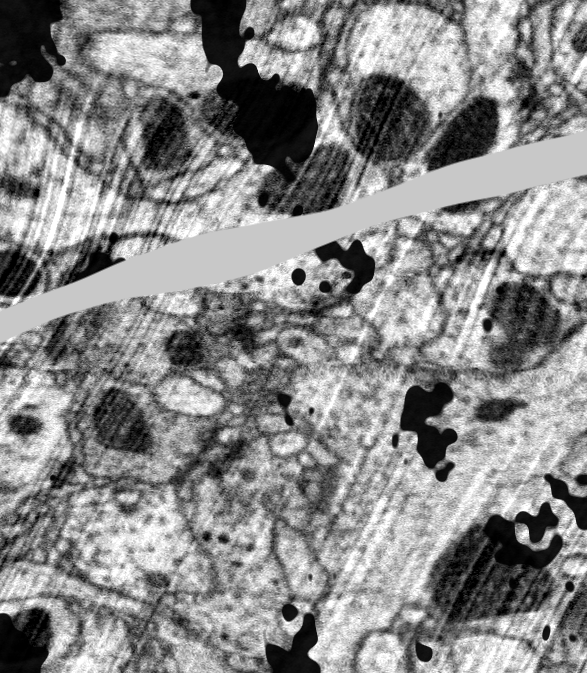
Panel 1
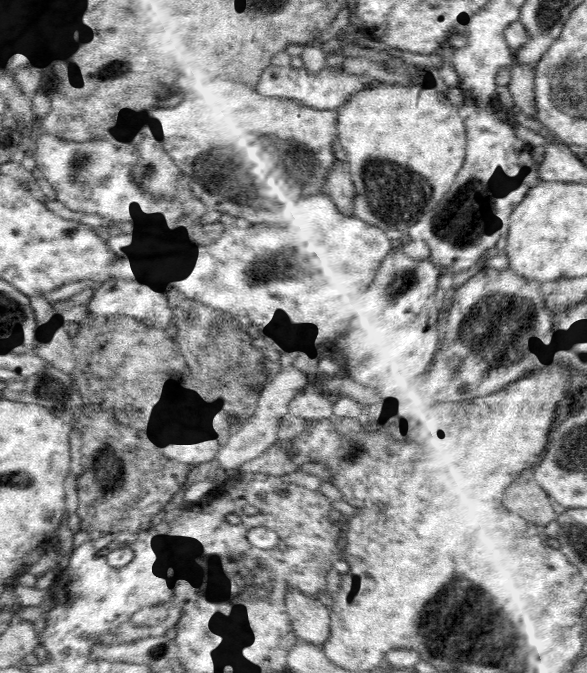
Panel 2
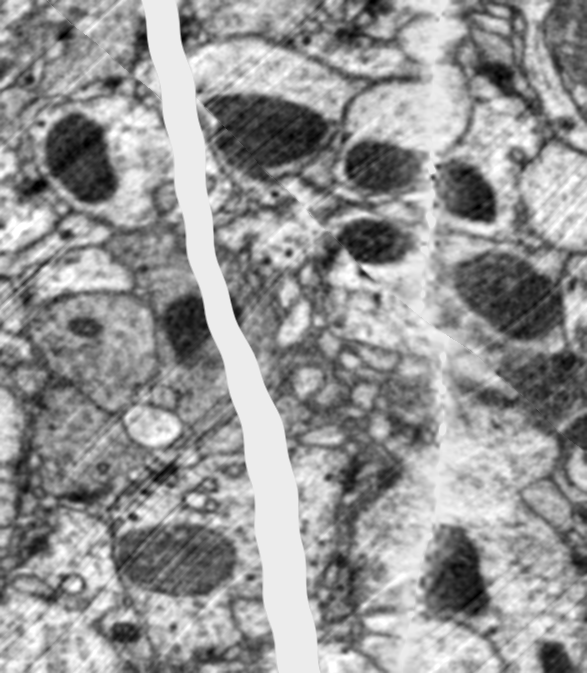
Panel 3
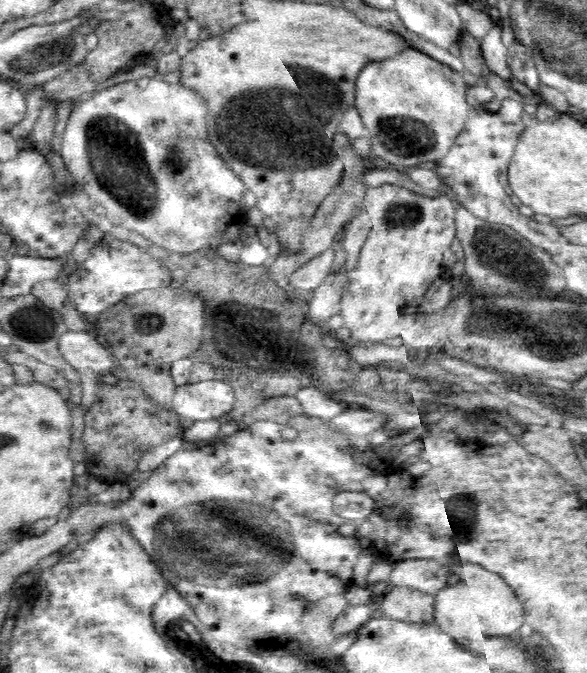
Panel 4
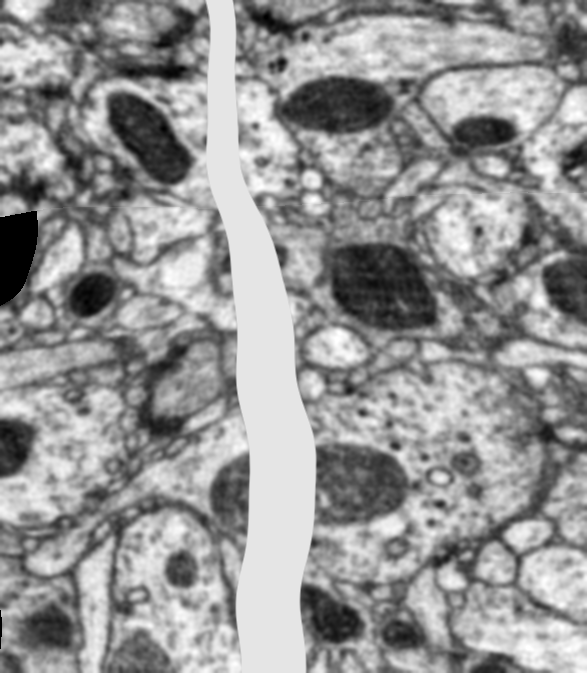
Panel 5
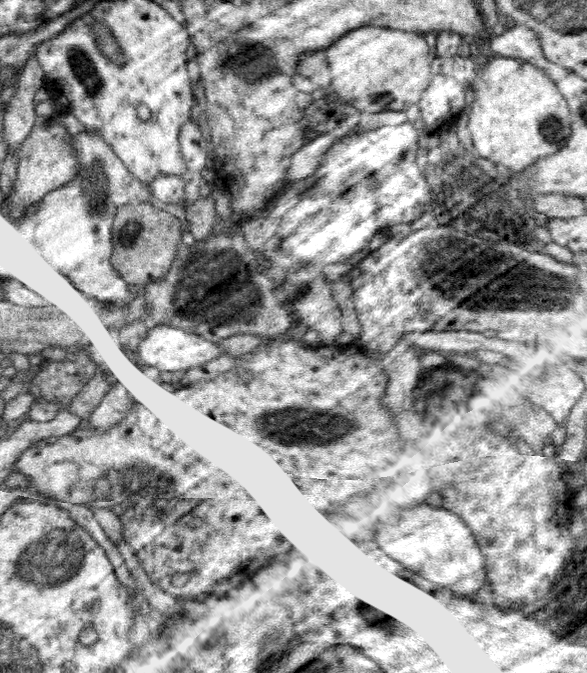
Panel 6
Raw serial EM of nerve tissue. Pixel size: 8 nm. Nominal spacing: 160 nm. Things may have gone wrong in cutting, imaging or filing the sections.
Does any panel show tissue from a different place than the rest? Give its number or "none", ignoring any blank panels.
none

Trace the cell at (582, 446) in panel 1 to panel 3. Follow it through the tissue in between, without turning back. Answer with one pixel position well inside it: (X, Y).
(545, 499)

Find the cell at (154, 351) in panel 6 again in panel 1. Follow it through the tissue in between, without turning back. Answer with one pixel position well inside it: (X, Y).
(180, 394)

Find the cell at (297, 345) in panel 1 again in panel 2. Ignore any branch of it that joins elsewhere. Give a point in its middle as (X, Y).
(311, 406)

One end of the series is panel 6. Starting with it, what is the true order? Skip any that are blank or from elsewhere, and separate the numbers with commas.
6, 5, 4, 3, 2, 1

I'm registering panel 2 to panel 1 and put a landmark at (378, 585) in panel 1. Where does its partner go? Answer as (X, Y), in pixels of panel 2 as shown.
(368, 628)

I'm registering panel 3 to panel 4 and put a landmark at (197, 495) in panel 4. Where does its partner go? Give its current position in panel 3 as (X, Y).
(155, 515)

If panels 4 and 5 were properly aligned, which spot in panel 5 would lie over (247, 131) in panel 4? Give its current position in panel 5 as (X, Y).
(299, 111)

